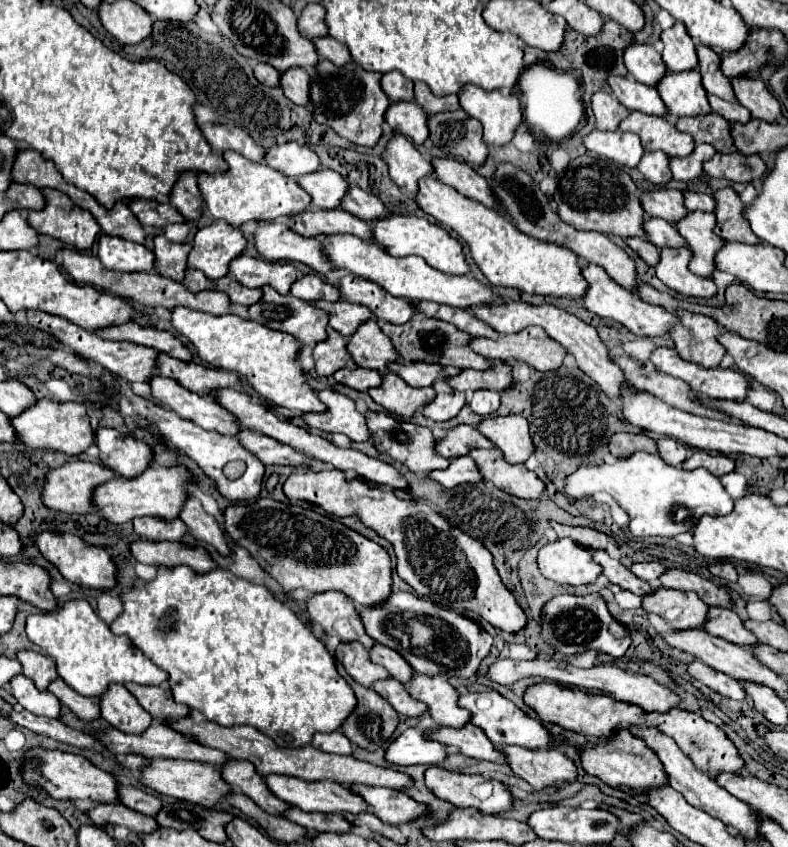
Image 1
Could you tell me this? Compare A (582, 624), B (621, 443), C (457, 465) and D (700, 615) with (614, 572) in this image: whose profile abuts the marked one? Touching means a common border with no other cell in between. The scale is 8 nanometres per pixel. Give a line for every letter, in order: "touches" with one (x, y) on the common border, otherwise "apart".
A: apart
B: apart
C: apart
D: touches (650, 594)

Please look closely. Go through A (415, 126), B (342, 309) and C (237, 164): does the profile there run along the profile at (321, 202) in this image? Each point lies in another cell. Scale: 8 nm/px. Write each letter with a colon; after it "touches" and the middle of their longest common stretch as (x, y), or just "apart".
A: apart
B: apart
C: touches (307, 191)

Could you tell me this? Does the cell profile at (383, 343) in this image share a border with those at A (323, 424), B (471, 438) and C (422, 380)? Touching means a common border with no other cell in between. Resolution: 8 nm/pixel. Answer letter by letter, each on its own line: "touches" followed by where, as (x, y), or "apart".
A: apart
B: apart
C: touches (391, 364)

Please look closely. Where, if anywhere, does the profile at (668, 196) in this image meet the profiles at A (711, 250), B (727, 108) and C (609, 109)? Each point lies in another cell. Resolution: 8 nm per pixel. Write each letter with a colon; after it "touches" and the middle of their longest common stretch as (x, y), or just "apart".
A: touches (681, 218)
B: apart
C: apart

